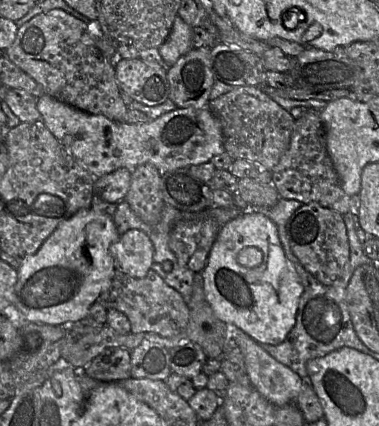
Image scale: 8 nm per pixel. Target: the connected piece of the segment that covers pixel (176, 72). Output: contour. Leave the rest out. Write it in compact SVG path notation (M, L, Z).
M192 48L167 68L168 98L177 108L208 107L214 83L210 48Z

